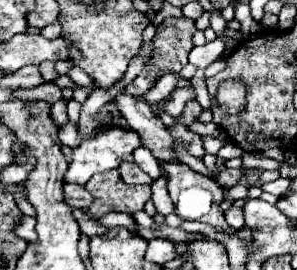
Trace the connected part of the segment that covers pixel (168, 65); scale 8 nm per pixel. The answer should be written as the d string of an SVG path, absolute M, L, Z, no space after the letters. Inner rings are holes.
M181 17L181 19L165 19L153 37L155 51L143 71L127 85L131 95L147 93L155 81L159 71L181 71L187 65L187 57L193 49L191 37L195 33L195 21Z

